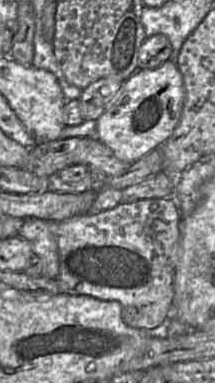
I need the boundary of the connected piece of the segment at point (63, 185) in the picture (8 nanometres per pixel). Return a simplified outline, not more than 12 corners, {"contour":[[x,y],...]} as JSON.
{"contour":[[68,166],[50,175],[46,189],[81,193],[91,189],[91,169]]}

